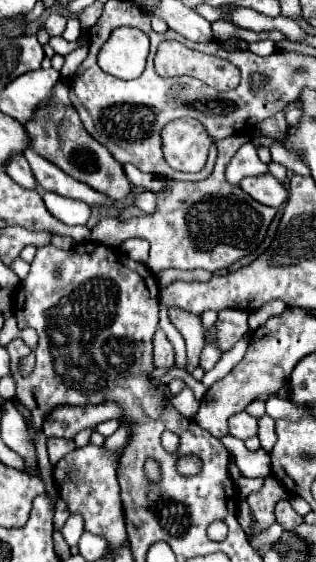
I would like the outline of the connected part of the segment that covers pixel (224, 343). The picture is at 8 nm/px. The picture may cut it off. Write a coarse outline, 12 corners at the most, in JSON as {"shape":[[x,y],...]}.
{"shape":[[224,309],[206,343],[230,351],[248,331],[248,313]]}

